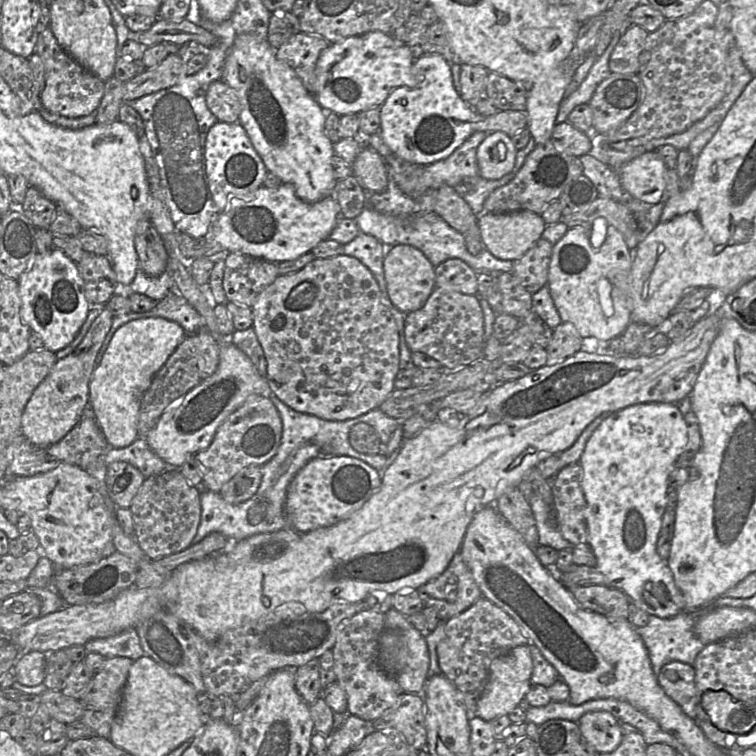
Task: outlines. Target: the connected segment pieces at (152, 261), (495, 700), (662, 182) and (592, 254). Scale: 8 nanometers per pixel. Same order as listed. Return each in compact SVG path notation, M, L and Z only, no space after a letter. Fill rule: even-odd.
M149 219L138 222L134 244L138 255L139 267L145 274L157 277L167 270L167 250L162 236Z
M529 644L520 645L495 658L489 668L484 691L477 703L475 716L491 722L499 716L508 715L526 696L531 687L533 662Z
M646 152L627 163L618 170L617 175L625 193L648 204L665 203L668 167L658 152Z
M594 221L591 225L578 225L569 228L565 235L553 245L548 269L548 287L553 302L563 322L572 323L583 338L591 337L606 341L622 334L628 324L632 321L632 258L630 255L630 249L627 247L623 235L612 225L608 225L606 238L603 244L600 247L594 247L590 242L590 234L593 231L593 223Z

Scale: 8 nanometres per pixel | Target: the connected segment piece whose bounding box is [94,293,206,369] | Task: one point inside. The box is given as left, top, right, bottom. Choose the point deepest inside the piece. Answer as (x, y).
(174, 307)

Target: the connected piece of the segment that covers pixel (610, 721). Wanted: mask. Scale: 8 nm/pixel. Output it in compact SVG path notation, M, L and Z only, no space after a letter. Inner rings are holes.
M607 711L588 712L577 723L583 740L600 754L614 751L624 736L621 723Z

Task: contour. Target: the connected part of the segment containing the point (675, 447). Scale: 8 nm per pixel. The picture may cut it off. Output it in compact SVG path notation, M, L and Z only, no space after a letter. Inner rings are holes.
M637 403L610 413L588 439L579 461L583 469L582 489L586 500L587 542L597 559L597 569L609 579L609 585L607 586L622 590L629 600L634 602L640 609L649 615L655 615L660 618L670 618L685 611L684 597L674 582L672 571L668 567L667 561L658 555L656 545L662 525L662 517L667 506L668 479L678 457L684 451L686 444L687 426L685 419L674 403Z

